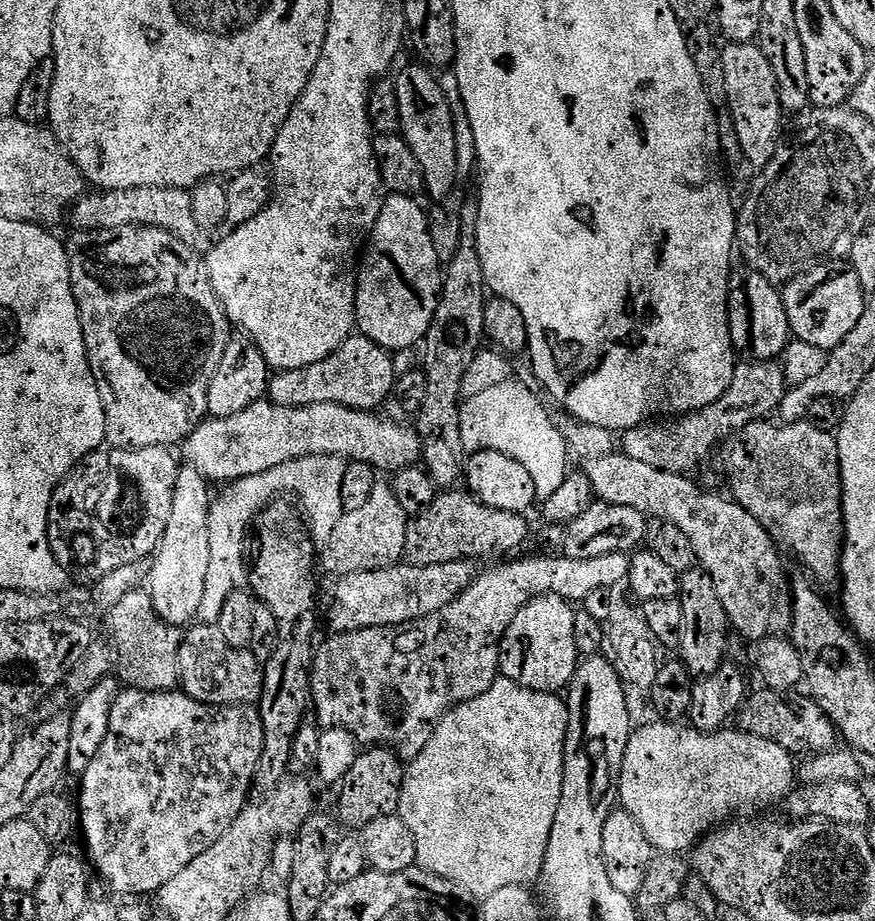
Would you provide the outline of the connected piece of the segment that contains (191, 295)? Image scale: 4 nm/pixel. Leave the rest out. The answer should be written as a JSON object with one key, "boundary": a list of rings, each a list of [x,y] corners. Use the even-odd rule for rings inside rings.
{"boundary":[[[122,226],[114,230],[100,228],[96,232],[79,233],[81,244],[71,245],[70,263],[75,280],[72,293],[76,295],[78,314],[82,322],[82,334],[88,351],[88,361],[92,367],[94,378],[98,382],[98,390],[102,394],[104,413],[106,414],[106,440],[112,448],[145,448],[146,446],[176,446],[188,439],[197,424],[205,419],[208,411],[208,395],[210,382],[214,378],[214,370],[222,362],[222,354],[226,354],[226,346],[234,339],[234,328],[224,307],[214,294],[212,283],[208,277],[208,265],[201,253],[193,252],[178,238],[174,238],[166,230],[157,228],[135,228]],[[140,424],[148,432],[140,432]]]}

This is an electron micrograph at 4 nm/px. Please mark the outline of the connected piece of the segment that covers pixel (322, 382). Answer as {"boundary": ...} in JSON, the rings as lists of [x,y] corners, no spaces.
{"boundary":[[[353,334],[322,362],[302,366],[289,372],[277,371],[268,381],[267,399],[278,406],[301,408],[319,404],[337,404],[372,412],[384,399],[393,395],[398,379],[398,367],[392,361],[393,353],[378,346],[370,338]]]}

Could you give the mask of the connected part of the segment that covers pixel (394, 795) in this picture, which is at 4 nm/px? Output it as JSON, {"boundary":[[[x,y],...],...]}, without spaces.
{"boundary":[[[369,747],[357,755],[350,774],[346,774],[339,785],[340,812],[338,819],[345,829],[363,830],[374,818],[394,816],[400,811],[400,795],[406,775],[405,765],[391,748]]]}

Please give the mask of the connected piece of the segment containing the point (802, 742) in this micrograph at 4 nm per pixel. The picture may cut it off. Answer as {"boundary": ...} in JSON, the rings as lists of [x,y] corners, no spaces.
{"boundary":[[[771,690],[759,691],[753,691],[736,713],[734,724],[739,731],[758,738],[766,738],[766,742],[774,742],[782,746],[782,750],[792,753],[796,758],[807,758],[813,754],[831,752],[837,747],[838,733],[834,722],[824,713],[822,706],[818,706],[818,702],[812,699],[811,695],[796,696],[800,694]]]}

